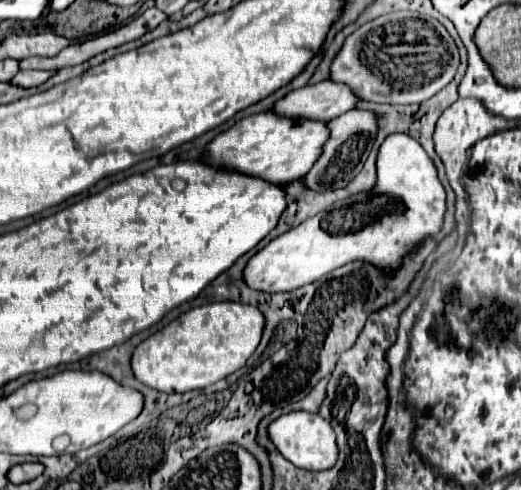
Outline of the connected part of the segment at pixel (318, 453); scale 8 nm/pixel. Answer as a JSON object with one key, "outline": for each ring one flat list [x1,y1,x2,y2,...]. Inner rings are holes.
{"outline":[[295,410,289,414,279,416,267,426,271,442,277,446,277,450,293,462,297,468,305,470,327,470,337,462,337,444,335,444,335,430,333,426,319,414,311,414,305,410]]}

